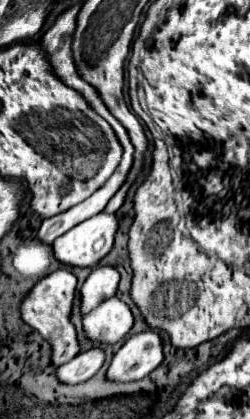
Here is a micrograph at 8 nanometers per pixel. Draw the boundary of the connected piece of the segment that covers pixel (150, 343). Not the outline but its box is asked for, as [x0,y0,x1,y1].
[107,330,165,382]

